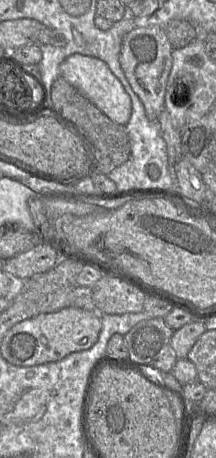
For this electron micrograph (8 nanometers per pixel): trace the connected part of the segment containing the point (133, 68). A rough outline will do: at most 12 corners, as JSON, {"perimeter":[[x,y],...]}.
{"perimeter":[[165,26],[135,27],[120,65],[151,121],[165,109]]}

